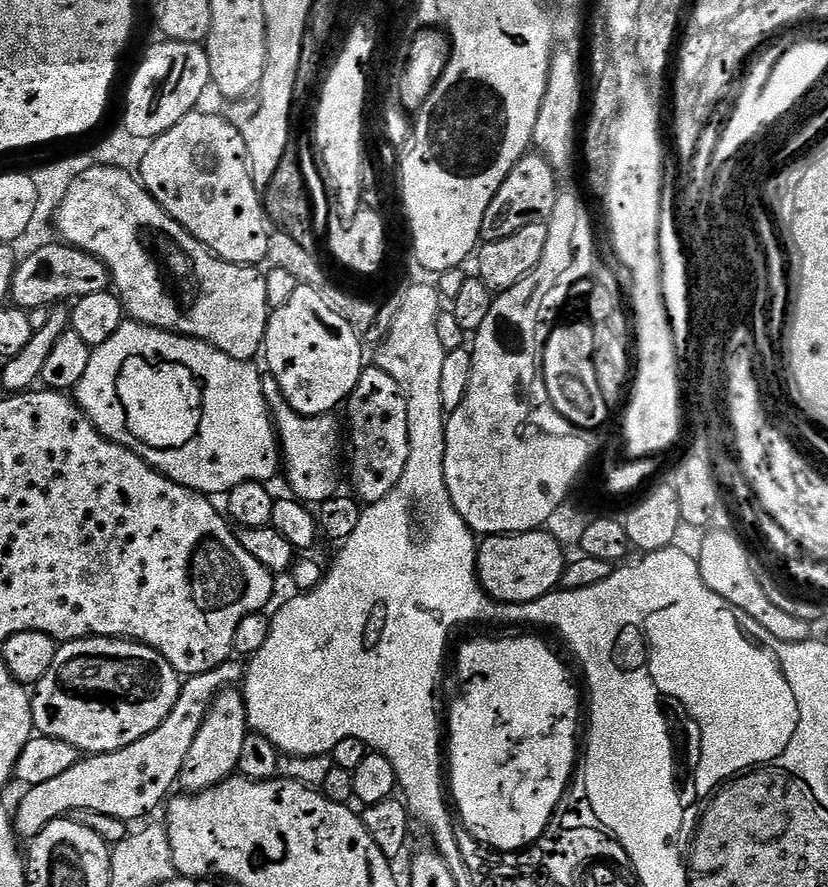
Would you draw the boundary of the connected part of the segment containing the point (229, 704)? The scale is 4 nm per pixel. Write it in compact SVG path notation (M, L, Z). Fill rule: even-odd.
M230 687L219 692L198 730L198 738L194 738L194 746L190 746L190 754L186 754L186 762L182 762L179 787L188 794L205 792L237 775L238 758L249 731L243 691Z

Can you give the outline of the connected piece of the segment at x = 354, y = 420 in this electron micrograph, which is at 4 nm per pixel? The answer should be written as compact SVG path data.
M375 366L365 367L346 401L346 440L352 443L352 488L365 505L378 502L398 486L406 458L410 458L410 426L406 426L406 398L398 382Z

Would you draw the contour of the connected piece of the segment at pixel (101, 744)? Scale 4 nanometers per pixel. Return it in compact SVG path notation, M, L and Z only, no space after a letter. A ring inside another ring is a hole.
M94 636L83 640L69 640L61 643L57 647L56 653L54 654L54 662L50 666L50 670L46 670L46 674L35 684L34 691L31 693L32 727L39 735L58 738L62 742L70 742L70 746L74 746L77 753L80 754L117 752L134 742L138 742L138 738L146 738L146 734L153 732L167 718L170 710L174 710L174 702L178 702L181 683L182 677L180 673L174 670L174 666L170 666L170 662L166 662L166 658L162 658L162 654L158 654L154 649L145 644L137 644L135 640L122 640L107 636Z

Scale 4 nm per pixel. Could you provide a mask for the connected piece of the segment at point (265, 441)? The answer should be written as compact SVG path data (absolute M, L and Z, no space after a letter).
M125 322L121 324L118 331L114 334L110 334L110 338L106 338L106 342L102 342L102 346L92 349L92 357L90 358L90 366L86 366L86 374L82 374L82 382L78 382L74 389L74 399L77 406L80 408L81 412L88 417L88 421L92 423L95 428L100 431L100 433L105 436L108 440L114 441L118 446L122 446L126 450L130 450L134 454L138 454L138 458L142 458L146 463L150 465L151 468L155 468L156 471L161 472L166 478L170 478L174 483L186 486L190 490L199 492L209 498L216 498L216 495L221 492L221 494L227 494L234 490L234 486L242 486L242 482L258 482L259 484L264 484L272 480L276 476L276 471L279 473L282 468L282 453L280 450L280 445L278 443L278 437L276 435L276 430L274 427L274 421L268 410L268 400L264 396L264 391L262 390L262 372L259 372L255 368L255 363L246 360L235 360L230 358L222 350L218 350L214 346L210 346L205 340L195 340L193 336L180 336L176 332L167 332L161 328L152 328L149 324L137 324L135 322Z

